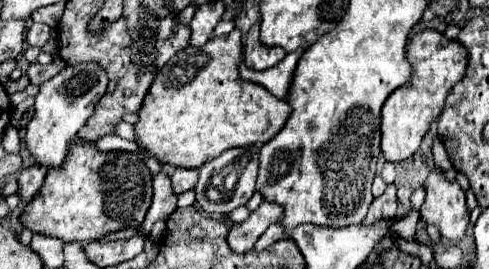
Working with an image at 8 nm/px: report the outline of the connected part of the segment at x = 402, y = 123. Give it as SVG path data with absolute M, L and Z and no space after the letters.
M421 31L409 43L411 47L407 47L405 57L413 69L411 79L387 97L381 111L381 151L391 163L409 159L419 149L429 125L439 117L447 93L461 81L467 67L467 49L457 41L449 41L439 31Z

